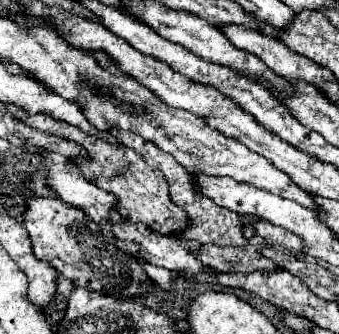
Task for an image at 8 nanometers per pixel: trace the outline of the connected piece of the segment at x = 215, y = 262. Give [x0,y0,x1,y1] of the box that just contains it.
[196,235,278,272]

